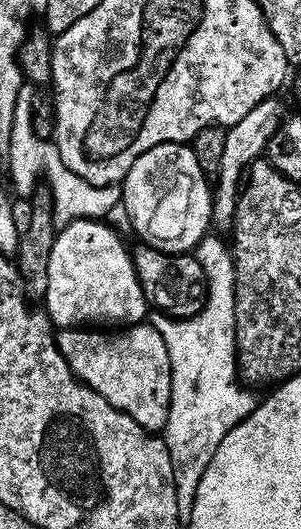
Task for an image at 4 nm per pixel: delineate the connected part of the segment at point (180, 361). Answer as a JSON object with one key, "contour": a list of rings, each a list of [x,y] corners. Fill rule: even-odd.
{"contour":[[[206,237],[196,251],[210,284],[210,297],[202,313],[189,320],[175,320],[162,312],[155,313],[152,318],[156,332],[160,332],[164,344],[168,344],[168,356],[172,360],[174,384],[164,441],[176,467],[178,502],[186,512],[193,511],[202,477],[219,446],[230,431],[242,425],[256,409],[254,394],[242,384],[238,374],[236,258],[231,247],[229,250],[214,237]]]}

